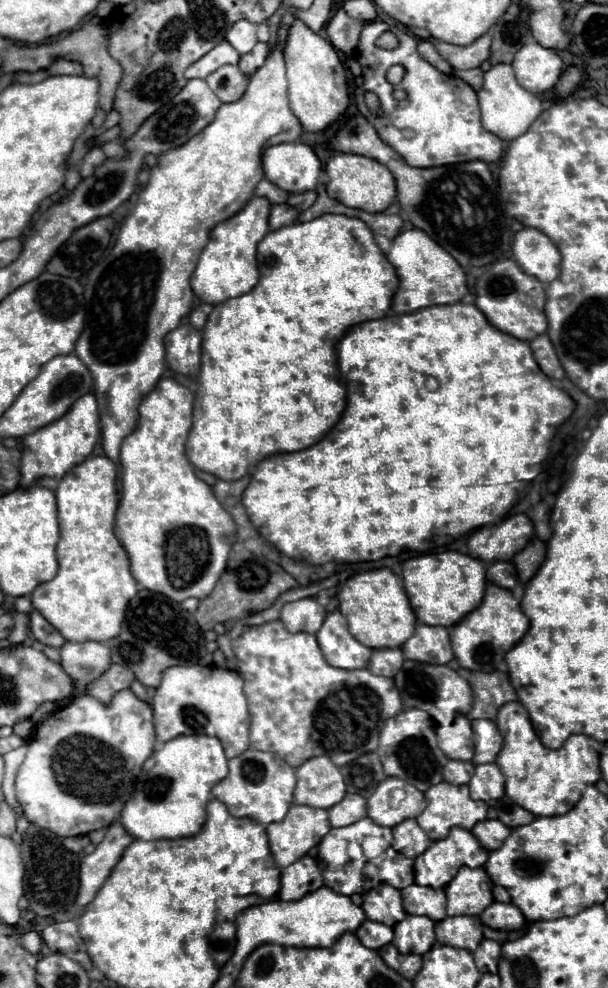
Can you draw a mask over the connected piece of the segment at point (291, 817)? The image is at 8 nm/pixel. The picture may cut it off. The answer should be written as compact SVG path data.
M294 804L282 822L268 824L268 842L274 862L280 868L302 858L330 832L328 810Z

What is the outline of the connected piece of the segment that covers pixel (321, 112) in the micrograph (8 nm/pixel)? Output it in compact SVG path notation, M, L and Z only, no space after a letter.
M294 20L284 40L284 62L288 74L290 110L296 114L304 130L318 132L332 124L348 108L348 86L340 54L318 32L312 32L302 20Z

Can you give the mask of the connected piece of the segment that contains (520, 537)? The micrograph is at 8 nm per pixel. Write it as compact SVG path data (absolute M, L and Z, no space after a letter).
M512 514L506 520L502 520L500 524L474 530L468 540L468 554L486 562L486 564L496 562L496 560L512 560L514 554L518 554L530 542L532 534L534 534L534 526L528 520L528 516L526 514Z

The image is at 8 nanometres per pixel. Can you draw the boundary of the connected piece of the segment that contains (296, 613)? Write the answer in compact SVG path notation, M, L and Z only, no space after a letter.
M302 598L296 602L288 602L284 604L280 612L280 620L288 628L288 632L316 634L324 618L326 618L326 610L314 598Z

